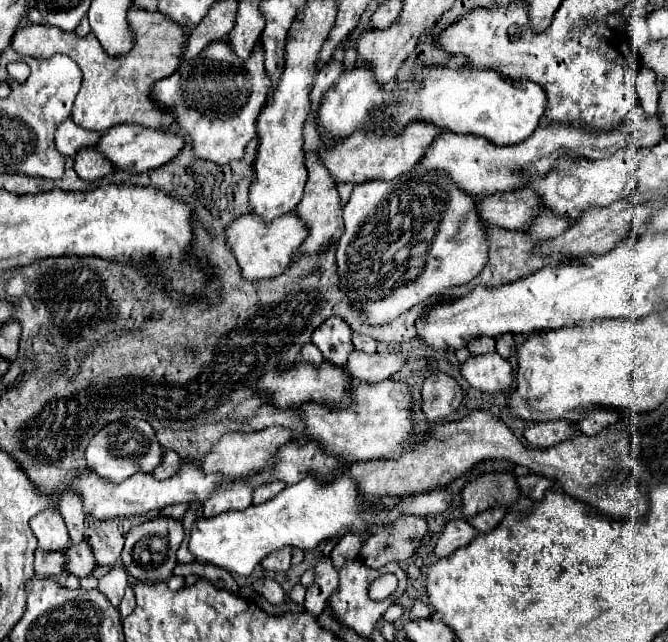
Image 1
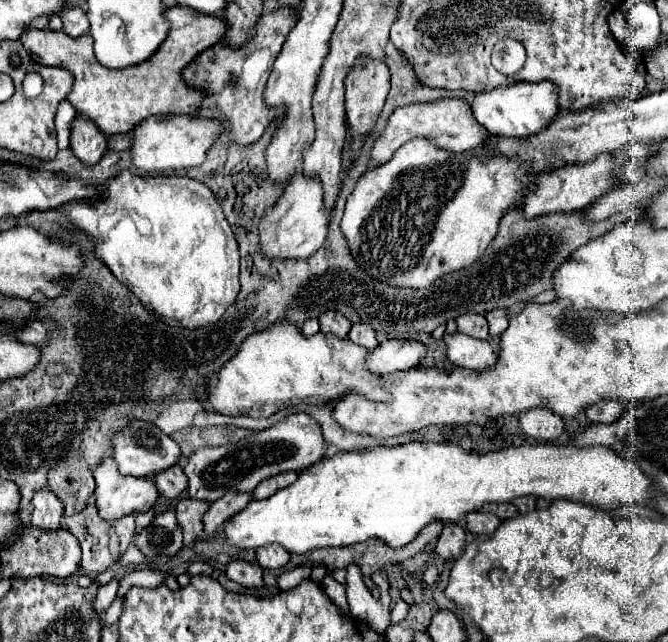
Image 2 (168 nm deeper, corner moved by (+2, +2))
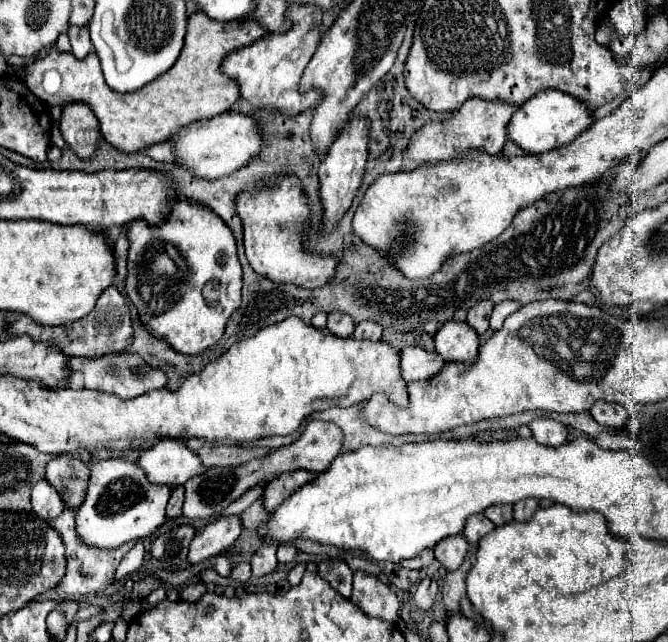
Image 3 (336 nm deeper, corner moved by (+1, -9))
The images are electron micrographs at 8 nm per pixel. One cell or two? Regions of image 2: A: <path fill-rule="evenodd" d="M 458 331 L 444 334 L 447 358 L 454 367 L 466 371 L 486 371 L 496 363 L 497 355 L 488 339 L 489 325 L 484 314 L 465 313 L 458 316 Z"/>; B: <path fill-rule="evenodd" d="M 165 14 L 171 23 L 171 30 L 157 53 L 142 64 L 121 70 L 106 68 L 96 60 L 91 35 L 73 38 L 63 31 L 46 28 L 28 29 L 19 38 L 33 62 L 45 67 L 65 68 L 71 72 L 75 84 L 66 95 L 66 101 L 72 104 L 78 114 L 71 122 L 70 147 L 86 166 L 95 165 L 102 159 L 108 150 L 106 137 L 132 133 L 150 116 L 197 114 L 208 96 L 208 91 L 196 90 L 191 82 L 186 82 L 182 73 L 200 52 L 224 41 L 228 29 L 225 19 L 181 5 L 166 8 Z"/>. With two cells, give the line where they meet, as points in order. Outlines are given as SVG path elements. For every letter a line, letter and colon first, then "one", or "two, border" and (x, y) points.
A: two, border (458, 331), (473, 337), (487, 341)
B: two, border (78, 113), (80, 112), (88, 116), (106, 136)

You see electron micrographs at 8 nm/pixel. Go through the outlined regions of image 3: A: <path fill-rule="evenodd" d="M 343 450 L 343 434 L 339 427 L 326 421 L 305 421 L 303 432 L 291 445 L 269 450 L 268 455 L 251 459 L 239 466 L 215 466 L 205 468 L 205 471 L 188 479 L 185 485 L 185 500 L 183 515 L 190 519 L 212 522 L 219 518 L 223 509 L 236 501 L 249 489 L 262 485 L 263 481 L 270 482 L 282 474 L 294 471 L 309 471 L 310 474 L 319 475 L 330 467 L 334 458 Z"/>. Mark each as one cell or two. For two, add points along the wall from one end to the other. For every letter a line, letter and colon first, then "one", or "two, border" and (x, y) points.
A: one

